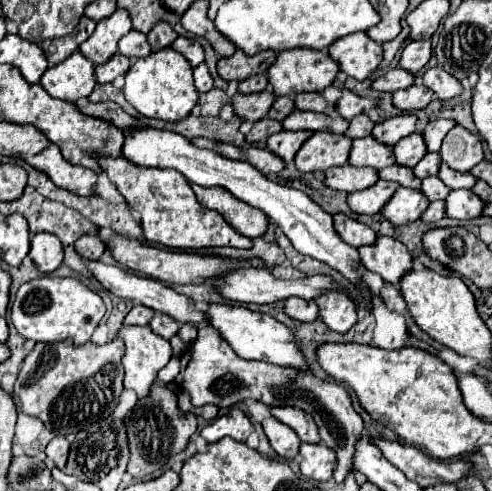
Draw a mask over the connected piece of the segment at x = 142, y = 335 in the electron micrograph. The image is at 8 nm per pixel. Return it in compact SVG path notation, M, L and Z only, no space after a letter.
M122 325L118 337L126 343L124 365L124 387L136 391L138 397L148 395L156 373L170 361L170 343L156 335L150 327Z

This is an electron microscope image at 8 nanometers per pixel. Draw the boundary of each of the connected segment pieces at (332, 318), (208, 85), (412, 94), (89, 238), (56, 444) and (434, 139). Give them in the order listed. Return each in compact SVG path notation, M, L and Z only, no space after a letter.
M328 291L328 295L320 295L314 299L322 321L336 333L346 333L356 323L356 307L352 299L340 291Z
M200 63L200 65L194 69L194 81L196 81L196 89L198 89L200 93L210 91L210 89L214 87L214 81L212 81L212 77L210 77L210 73L208 73L206 63Z
M416 83L404 91L396 91L392 101L402 111L418 111L418 109L424 109L432 101L432 95L434 93L428 87L424 87L422 83Z
M82 235L74 243L74 247L84 259L100 259L100 255L104 253L104 243L98 239L98 235Z
M54 437L46 447L46 457L52 459L58 469L64 469L68 459L68 449L70 449L70 443L64 437Z
M438 119L438 121L430 121L428 127L424 129L424 141L428 151L440 151L442 139L446 137L446 133L456 125L456 121L452 119Z

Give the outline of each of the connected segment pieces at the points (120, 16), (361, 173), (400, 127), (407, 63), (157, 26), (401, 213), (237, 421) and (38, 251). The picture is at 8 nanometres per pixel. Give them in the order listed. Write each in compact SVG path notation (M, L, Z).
M116 9L110 17L98 21L94 33L80 45L80 53L94 65L108 61L118 51L118 41L132 29L130 15L124 9Z
M344 165L344 167L332 167L326 171L326 185L338 191L354 193L372 187L378 181L378 171L374 167L354 167L354 165Z
M402 113L402 115L396 115L396 117L390 117L382 123L376 123L374 125L374 131L372 135L386 143L386 145L394 145L396 141L400 141L402 137L410 135L414 129L416 129L416 115L412 113Z
M410 41L402 51L400 67L416 75L430 61L430 53L432 53L430 47L432 47L430 41Z
M158 21L158 23L154 23L154 27L152 27L150 33L148 33L148 43L150 43L150 47L152 47L154 51L158 51L158 49L162 49L162 47L172 45L176 37L178 37L178 35L176 35L176 31L168 25L168 21Z
M400 187L392 199L382 209L382 215L388 217L394 225L406 225L422 217L422 213L428 207L428 199L420 189Z
M232 407L228 413L212 419L202 431L200 435L208 441L208 443L216 443L222 437L232 437L236 441L246 441L248 435L254 431L250 419L236 407Z
M38 233L32 239L30 245L30 259L36 263L40 273L52 273L54 269L60 267L62 263L62 247L60 247L60 239L56 239L56 235L48 235L48 233Z

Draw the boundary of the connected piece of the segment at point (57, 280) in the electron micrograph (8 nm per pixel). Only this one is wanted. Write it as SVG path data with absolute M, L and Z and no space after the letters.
M40 277L24 283L14 299L10 319L16 331L30 341L54 343L72 339L76 345L84 345L90 341L92 331L104 317L106 307L100 295L84 287L80 281L72 277Z

